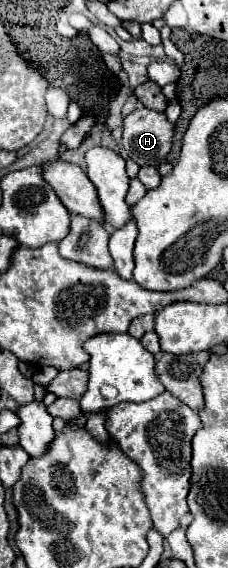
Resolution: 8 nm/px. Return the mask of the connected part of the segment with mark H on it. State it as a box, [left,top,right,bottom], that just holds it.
[121,108,174,166]

